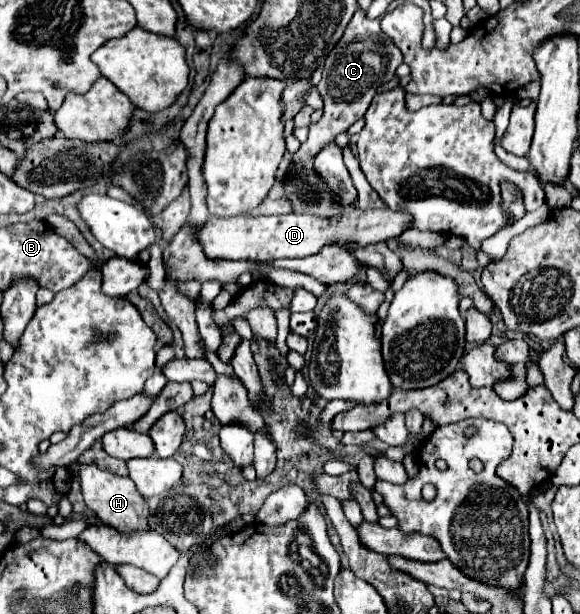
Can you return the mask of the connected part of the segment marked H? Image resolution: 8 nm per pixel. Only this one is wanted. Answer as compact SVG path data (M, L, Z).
M80 465L80 481L82 481L82 495L84 495L86 507L92 509L102 523L114 527L120 533L150 531L150 525L148 525L150 511L148 511L146 499L138 493L138 489L134 489L134 483L130 481L130 477L112 475L110 471L98 469L96 465Z

